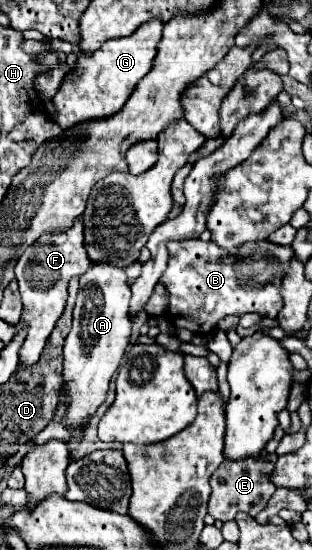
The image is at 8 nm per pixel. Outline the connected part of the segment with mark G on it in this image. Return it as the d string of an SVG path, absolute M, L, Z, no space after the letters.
M150 20L150 24L142 24L132 36L108 40L102 44L100 52L94 52L92 56L80 56L78 68L64 78L64 84L54 96L56 122L64 130L70 130L80 122L104 120L120 112L138 80L150 72L162 28L164 26L160 26L160 20Z

